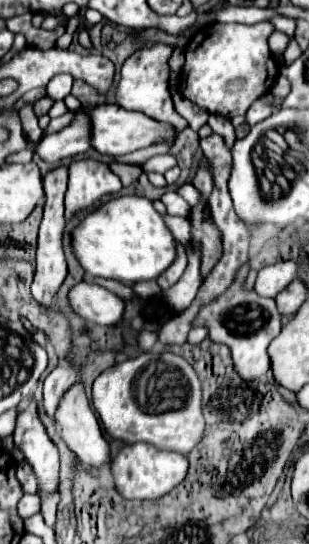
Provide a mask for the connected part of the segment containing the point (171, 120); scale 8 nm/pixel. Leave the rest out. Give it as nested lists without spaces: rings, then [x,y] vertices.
[[[158,43],[150,49],[140,49],[132,57],[128,57],[122,65],[120,81],[116,85],[116,103],[128,111],[142,111],[144,115],[148,115],[156,121],[172,125],[174,133],[178,135],[182,129],[188,127],[188,123],[184,117],[180,117],[176,113],[170,91],[168,91],[168,73],[170,73],[168,59],[170,59],[170,55],[172,55],[172,47]]]

